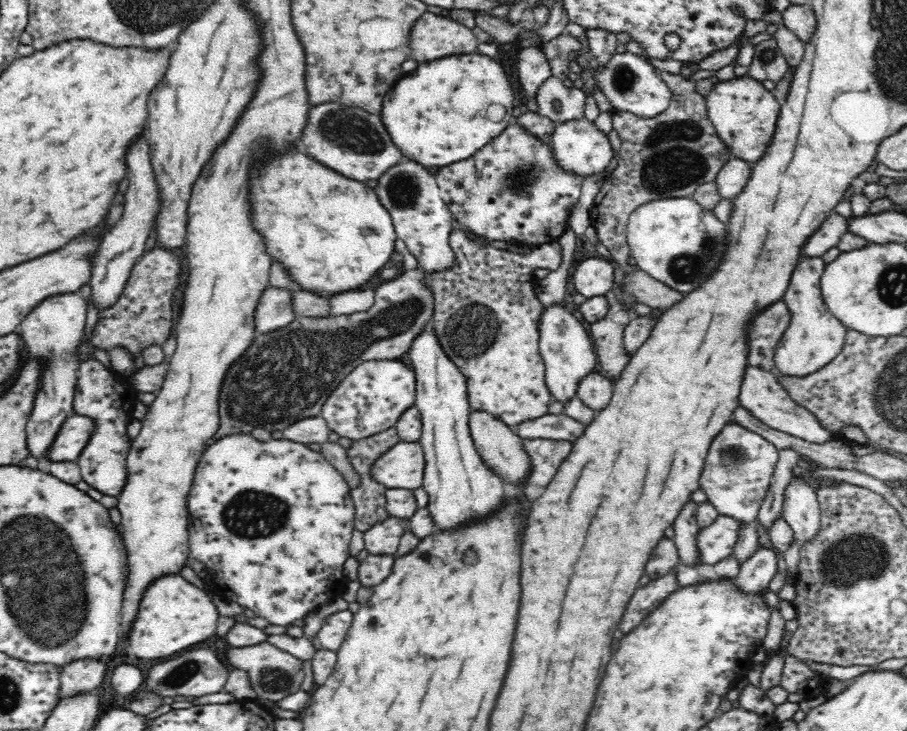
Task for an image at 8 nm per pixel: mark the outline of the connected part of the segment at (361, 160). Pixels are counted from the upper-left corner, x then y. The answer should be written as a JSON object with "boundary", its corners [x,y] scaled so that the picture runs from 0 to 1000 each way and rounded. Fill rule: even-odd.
{"boundary":[[[368,140],[345,145],[340,156],[337,175],[333,181],[333,197],[337,213],[342,213],[344,219],[377,238],[381,245],[399,250],[417,246],[428,230],[445,219],[443,204],[437,200],[421,167],[421,157]]]}

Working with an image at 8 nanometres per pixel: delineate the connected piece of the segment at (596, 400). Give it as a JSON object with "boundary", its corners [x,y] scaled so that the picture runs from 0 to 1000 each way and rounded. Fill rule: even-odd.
{"boundary":[[[655,508],[641,517],[634,536],[634,542],[657,565],[673,553],[675,539],[677,539],[676,518]]]}

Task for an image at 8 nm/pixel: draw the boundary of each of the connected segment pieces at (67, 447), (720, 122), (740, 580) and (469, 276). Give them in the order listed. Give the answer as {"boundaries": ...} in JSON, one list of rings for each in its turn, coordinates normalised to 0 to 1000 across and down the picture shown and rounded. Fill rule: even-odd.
{"boundaries":[[[[88,566],[79,568],[64,591],[57,613],[55,629],[57,632],[85,631],[93,613],[97,610],[101,596],[106,594],[106,573]]],[[[827,104],[810,105],[788,114],[785,126],[777,134],[779,157],[787,168],[789,181],[808,215],[834,223],[847,208],[860,159],[863,140],[857,137],[853,127],[842,119],[840,111]]],[[[837,744],[834,755],[817,769],[816,787],[810,792],[819,810],[840,811],[858,785],[858,763],[852,747]]],[[[501,312],[496,320],[496,335],[503,346],[501,367],[483,375],[479,372],[476,378],[471,379],[476,390],[480,410],[476,439],[492,486],[514,516],[518,558],[539,564],[560,583],[602,568],[610,542],[602,527],[602,502],[594,480],[592,443],[600,417],[589,401],[593,387],[587,376],[587,369],[613,369],[620,358],[620,338],[616,332],[598,334],[587,339],[583,349],[573,352],[540,335],[529,337],[516,328],[505,312]]]]}

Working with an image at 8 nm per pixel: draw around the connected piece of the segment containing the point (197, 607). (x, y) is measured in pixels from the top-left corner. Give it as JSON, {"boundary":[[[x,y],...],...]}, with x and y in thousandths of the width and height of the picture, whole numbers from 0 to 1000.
{"boundary":[[[183,785],[171,792],[157,813],[152,843],[141,867],[141,895],[150,900],[183,900],[214,881],[221,881],[238,867],[240,834],[232,815],[196,785]]]}

